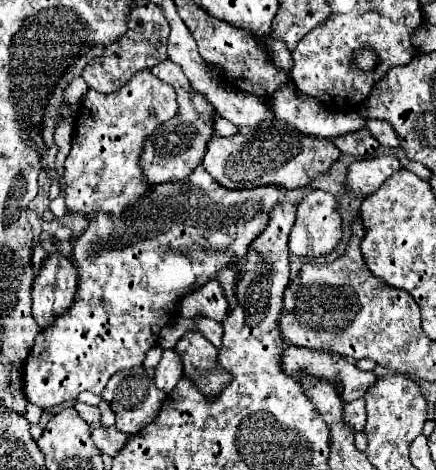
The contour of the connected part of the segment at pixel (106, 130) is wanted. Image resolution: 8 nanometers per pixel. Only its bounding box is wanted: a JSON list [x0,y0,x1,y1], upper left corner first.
[64,70,176,216]

